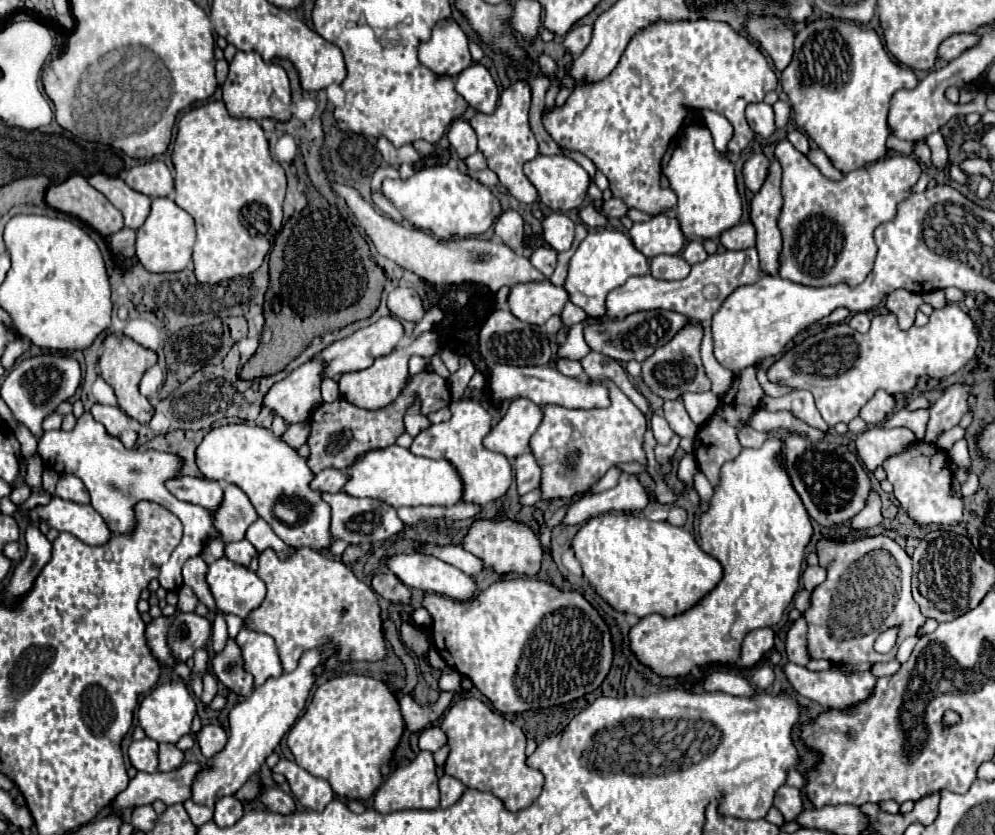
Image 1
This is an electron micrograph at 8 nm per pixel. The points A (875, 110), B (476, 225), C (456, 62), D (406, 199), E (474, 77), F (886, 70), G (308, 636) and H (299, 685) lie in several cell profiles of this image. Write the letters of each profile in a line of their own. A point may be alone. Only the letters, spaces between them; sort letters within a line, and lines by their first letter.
A F
B D
C
E
G
H

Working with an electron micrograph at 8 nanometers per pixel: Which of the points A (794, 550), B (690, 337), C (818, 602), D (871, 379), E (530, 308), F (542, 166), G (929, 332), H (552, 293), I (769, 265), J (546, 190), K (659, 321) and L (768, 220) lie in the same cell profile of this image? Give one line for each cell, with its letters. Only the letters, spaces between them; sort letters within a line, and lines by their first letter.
A
B
C
D G
E H
F J
I L
K

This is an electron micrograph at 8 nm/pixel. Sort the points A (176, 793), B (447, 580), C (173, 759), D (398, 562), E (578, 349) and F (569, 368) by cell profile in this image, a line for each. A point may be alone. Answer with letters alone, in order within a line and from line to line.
A
B D
C
E
F

